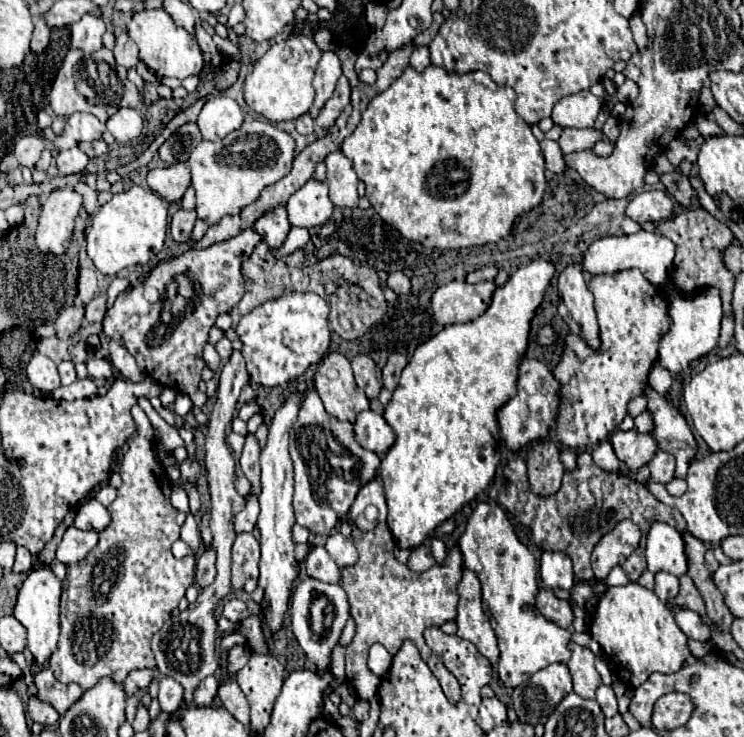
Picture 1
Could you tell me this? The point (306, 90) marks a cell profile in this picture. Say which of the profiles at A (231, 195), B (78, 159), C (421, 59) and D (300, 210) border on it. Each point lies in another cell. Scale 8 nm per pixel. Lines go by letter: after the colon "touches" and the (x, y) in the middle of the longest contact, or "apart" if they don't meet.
A: touches (265, 119)
B: apart
C: apart
D: apart

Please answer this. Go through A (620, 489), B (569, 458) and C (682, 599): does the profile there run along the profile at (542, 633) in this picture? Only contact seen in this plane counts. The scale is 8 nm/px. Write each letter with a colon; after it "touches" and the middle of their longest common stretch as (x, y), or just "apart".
A: touches (503, 508)
B: apart
C: apart

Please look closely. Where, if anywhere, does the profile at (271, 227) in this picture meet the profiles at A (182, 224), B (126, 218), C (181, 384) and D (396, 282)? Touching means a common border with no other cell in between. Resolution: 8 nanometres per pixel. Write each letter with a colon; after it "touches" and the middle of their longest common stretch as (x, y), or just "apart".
A: apart
B: apart
C: touches (259, 232)
D: apart

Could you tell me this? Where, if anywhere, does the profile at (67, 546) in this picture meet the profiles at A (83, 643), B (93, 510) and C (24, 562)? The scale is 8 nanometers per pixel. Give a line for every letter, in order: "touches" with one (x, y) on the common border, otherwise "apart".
A: touches (88, 552)
B: touches (85, 530)
C: apart

